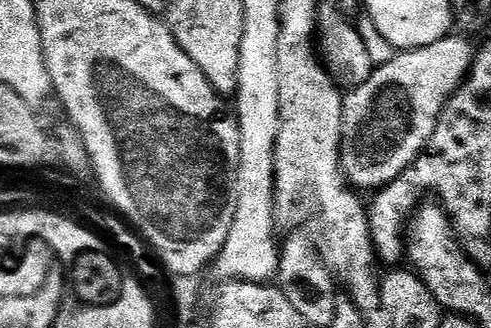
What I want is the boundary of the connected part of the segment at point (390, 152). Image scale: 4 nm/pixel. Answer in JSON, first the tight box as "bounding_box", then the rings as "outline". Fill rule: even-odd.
{"bounding_box":[340,35,474,191],"outline":[[[449,35],[438,43],[430,43],[430,47],[397,52],[389,56],[385,65],[375,66],[370,79],[343,94],[340,172],[351,188],[357,191],[383,189],[394,178],[403,175],[405,169],[412,166],[427,149],[428,140],[434,135],[434,127],[445,102],[468,76],[468,68],[474,56],[474,45],[468,41],[471,40],[464,35]]]}

